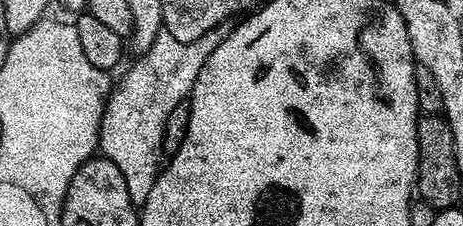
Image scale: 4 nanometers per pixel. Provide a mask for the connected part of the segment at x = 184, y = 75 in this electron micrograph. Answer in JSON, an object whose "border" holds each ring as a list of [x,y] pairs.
{"border":[[[223,25],[204,33],[204,37],[196,37],[196,41],[176,41],[172,33],[163,29],[152,41],[152,49],[148,49],[141,57],[135,58],[134,64],[122,75],[122,80],[115,82],[110,88],[110,96],[106,98],[106,108],[102,114],[102,124],[98,134],[98,151],[101,158],[112,161],[116,169],[120,169],[124,177],[124,185],[128,185],[128,197],[132,197],[135,205],[148,201],[148,193],[152,193],[152,185],[156,181],[160,170],[158,158],[164,155],[162,138],[166,128],[166,118],[176,105],[187,102],[190,91],[196,85],[196,77],[200,77],[200,69],[204,69],[204,61],[231,33],[229,26]]]}

